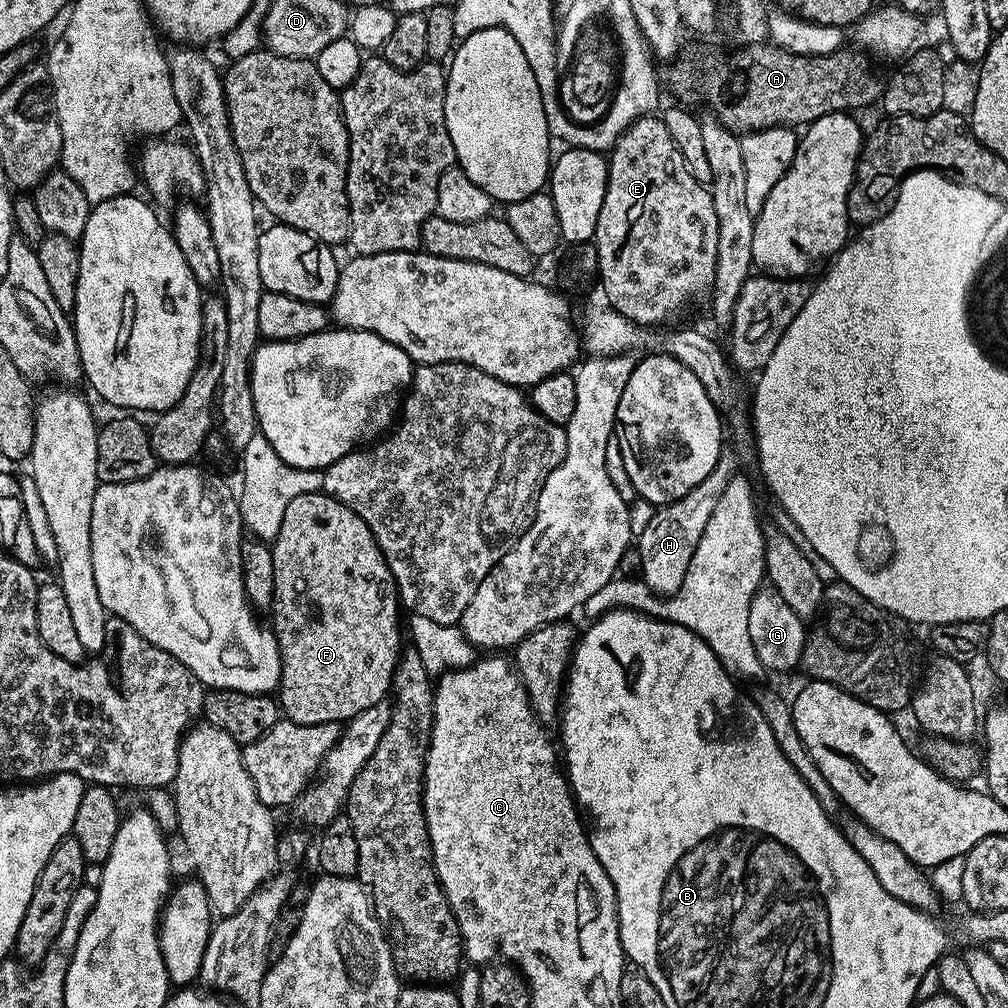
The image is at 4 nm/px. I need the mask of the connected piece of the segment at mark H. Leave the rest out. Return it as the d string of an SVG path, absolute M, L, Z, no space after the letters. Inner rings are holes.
M728 448L721 449L714 470L682 498L659 507L650 522L646 524L644 532L636 538L642 570L640 578L656 595L671 596L681 588L682 581L689 570L690 559L694 556L694 550L697 549L698 541L702 538L706 523L710 520L714 507L718 506L718 499L726 490L726 483L737 473L737 470L735 454Z

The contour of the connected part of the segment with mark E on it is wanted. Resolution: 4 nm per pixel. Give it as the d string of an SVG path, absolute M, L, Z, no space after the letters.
M659 115L644 116L641 120L635 120L621 136L616 139L610 149L608 162L608 181L606 182L606 198L602 198L602 214L598 214L598 226L594 237L596 249L598 279L604 287L604 296L613 312L622 314L627 320L635 324L649 326L648 324L660 324L663 320L671 318L675 312L680 312L695 296L700 296L709 291L712 286L712 279L715 274L715 259L718 251L718 219L714 214L714 202L712 201L709 189L699 184L690 174L690 170L684 164L682 154L678 154L678 146L674 146L674 140L670 131L664 125Z

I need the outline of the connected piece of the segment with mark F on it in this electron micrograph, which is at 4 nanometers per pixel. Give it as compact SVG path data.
M311 492L298 494L290 506L286 506L286 514L282 514L282 526L275 540L270 544L274 558L274 598L270 615L270 628L276 635L277 646L281 656L281 680L278 687L278 703L283 715L295 724L340 724L353 720L362 710L370 710L377 702L385 699L393 691L392 678L396 675L396 665L400 663L402 643L400 644L400 612L402 605L396 591L396 580L390 574L388 563L384 561L382 550L376 544L374 534L354 510L350 510L343 502L334 499L327 492Z

